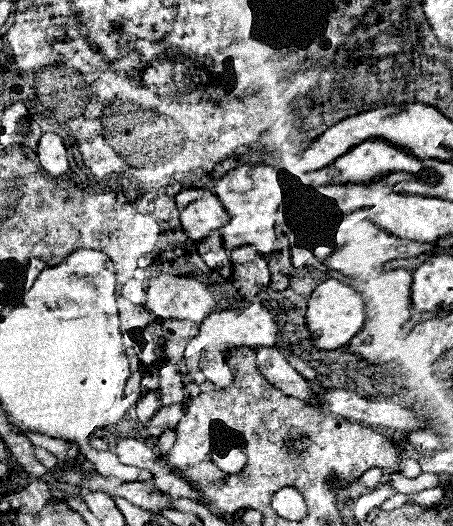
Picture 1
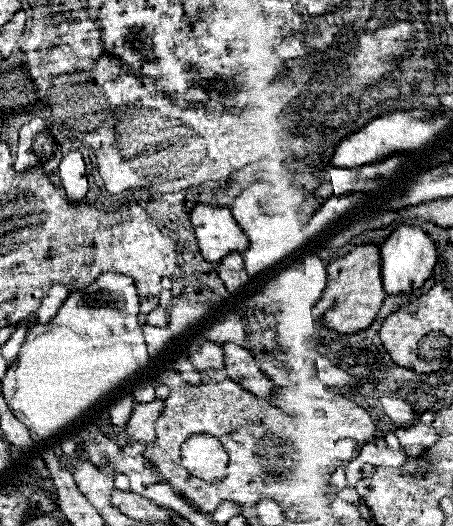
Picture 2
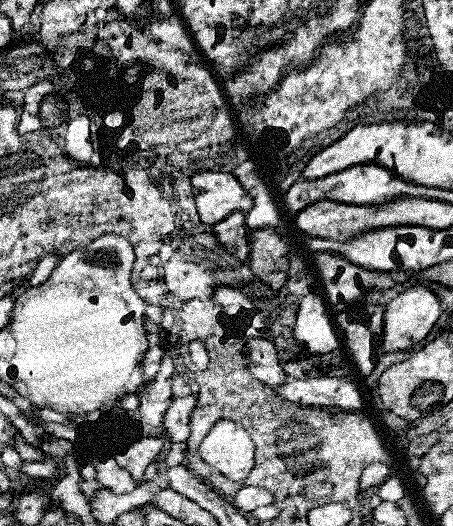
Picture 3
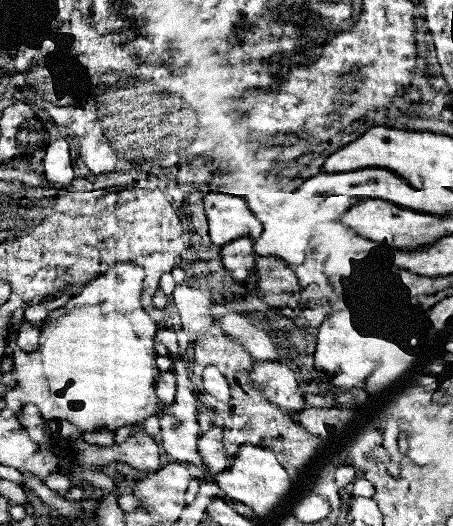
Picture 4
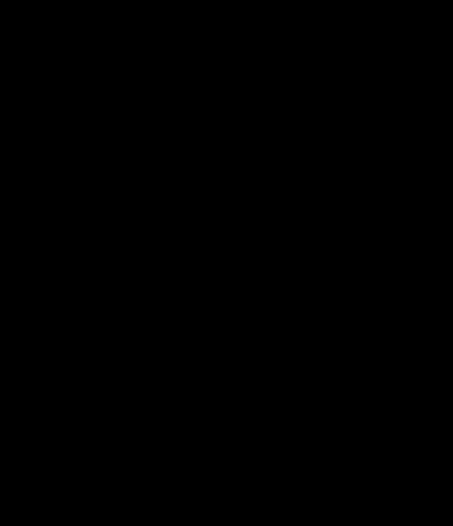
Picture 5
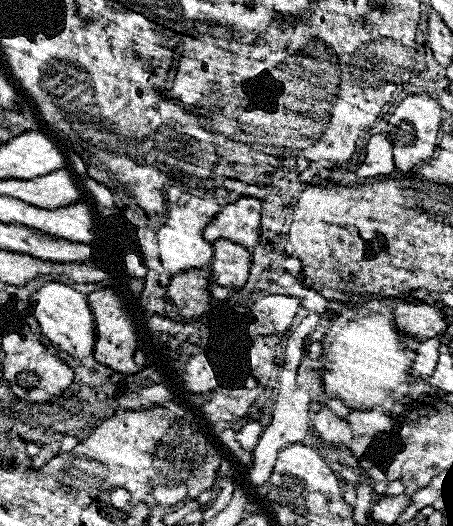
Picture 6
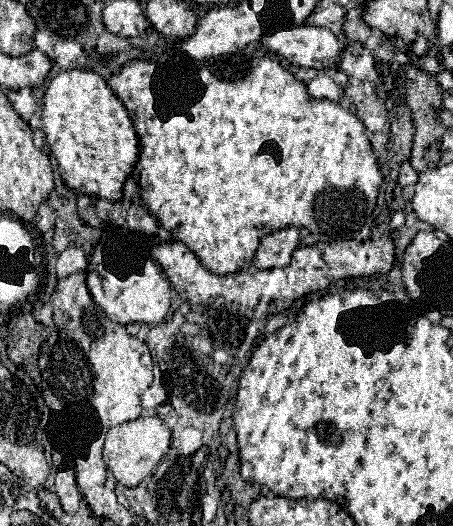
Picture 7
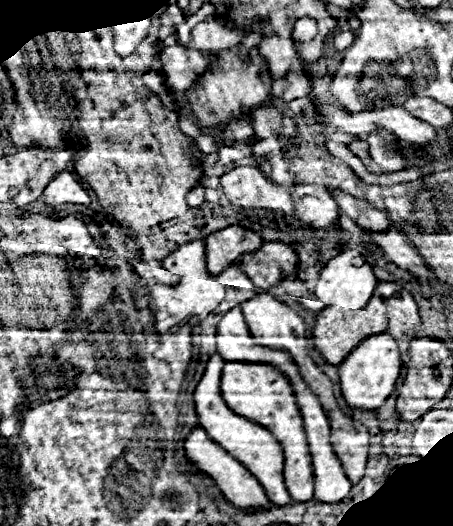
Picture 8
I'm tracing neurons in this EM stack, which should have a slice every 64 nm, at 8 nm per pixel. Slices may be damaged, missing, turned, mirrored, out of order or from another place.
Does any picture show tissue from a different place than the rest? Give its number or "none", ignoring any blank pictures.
7

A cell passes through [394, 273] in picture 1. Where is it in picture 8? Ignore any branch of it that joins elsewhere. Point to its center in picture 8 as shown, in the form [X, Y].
[353, 317]

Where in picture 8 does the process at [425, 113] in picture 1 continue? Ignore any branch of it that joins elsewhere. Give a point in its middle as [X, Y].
[236, 483]

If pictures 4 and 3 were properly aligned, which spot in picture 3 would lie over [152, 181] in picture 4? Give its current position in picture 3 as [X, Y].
[171, 163]

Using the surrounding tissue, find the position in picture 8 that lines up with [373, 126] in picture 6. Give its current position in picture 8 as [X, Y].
[39, 212]

